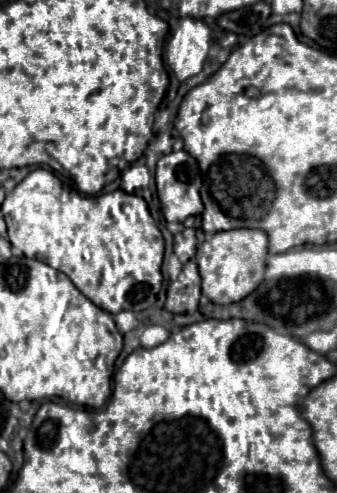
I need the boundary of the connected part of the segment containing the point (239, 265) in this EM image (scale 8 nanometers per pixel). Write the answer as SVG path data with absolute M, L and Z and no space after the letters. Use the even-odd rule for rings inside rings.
M240 228L216 232L210 240L206 240L198 248L196 254L196 262L202 276L202 294L214 304L232 304L244 300L264 280L266 258L268 258L268 236L264 230Z

